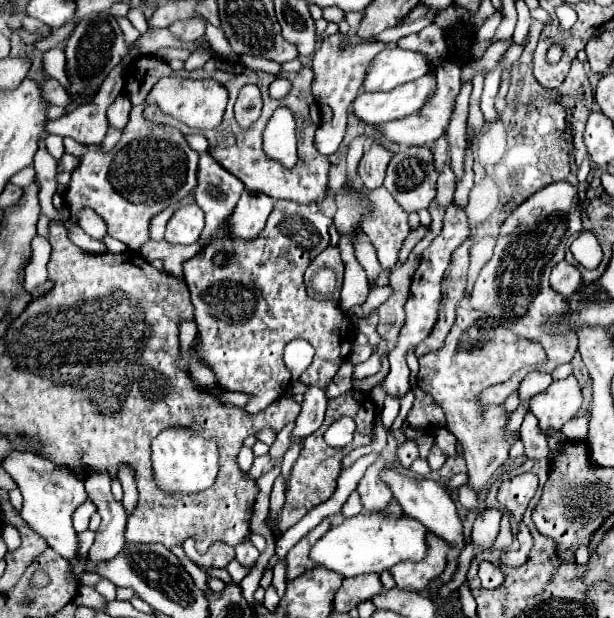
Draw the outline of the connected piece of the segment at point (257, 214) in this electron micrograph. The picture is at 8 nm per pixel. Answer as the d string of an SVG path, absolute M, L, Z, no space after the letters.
M244 191L234 213L228 219L228 229L238 237L254 239L266 225L266 219L274 207L272 197L264 197L262 193L248 193Z

